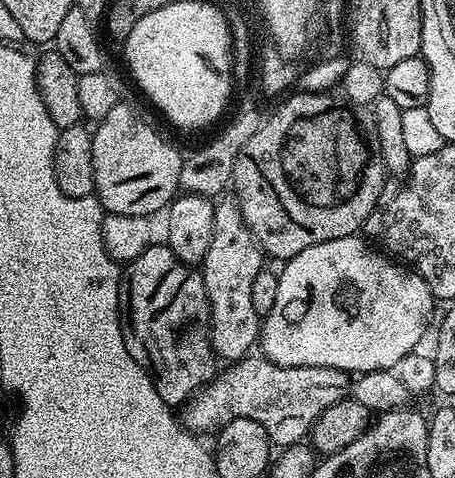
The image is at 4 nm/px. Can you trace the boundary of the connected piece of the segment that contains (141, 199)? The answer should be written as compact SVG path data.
M128 103L116 105L92 130L91 159L95 163L93 193L106 214L152 218L178 196L183 153L160 137Z

